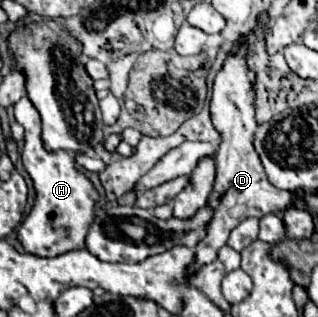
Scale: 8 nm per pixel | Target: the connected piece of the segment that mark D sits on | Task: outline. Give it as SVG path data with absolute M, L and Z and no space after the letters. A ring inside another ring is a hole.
M241 41L231 53L225 57L223 67L213 79L213 95L211 95L211 123L217 129L221 141L219 141L219 151L215 155L217 163L217 181L213 189L213 205L217 207L209 227L207 227L207 237L195 247L195 257L199 265L211 263L217 257L217 251L227 243L229 233L249 217L261 217L269 213L279 213L287 209L297 197L289 191L281 191L273 187L263 171L261 159L253 147L253 137L257 131L257 121L255 121L255 87L251 83L251 71L247 67L251 53L249 45ZM219 193L225 193L223 201L217 201Z

